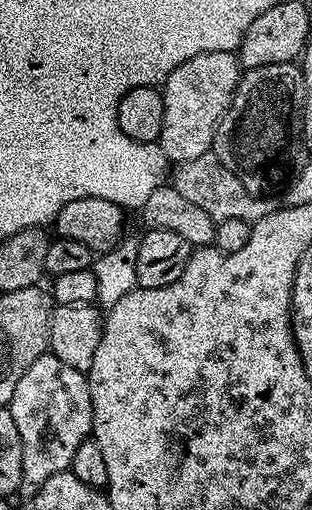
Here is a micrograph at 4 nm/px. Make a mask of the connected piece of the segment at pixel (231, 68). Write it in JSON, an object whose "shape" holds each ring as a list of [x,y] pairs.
{"shape":[[[209,51],[185,59],[162,82],[161,92],[165,103],[165,123],[157,144],[163,148],[168,162],[178,163],[197,159],[213,149],[215,128],[231,105],[235,88],[239,85],[241,66],[235,53]]]}

